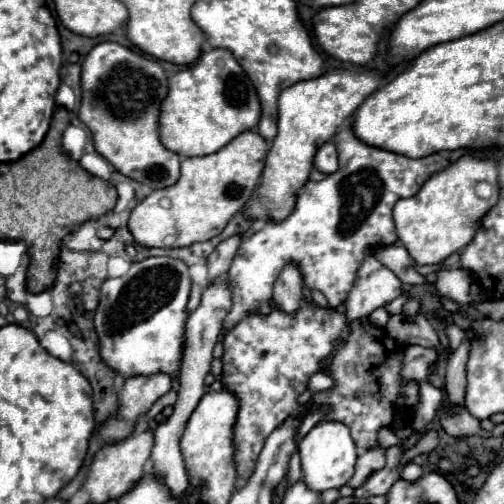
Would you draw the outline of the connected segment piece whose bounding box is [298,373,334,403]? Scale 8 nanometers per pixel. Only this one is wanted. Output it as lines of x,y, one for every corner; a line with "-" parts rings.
316,373
316,375
310,377
306,391
304,391
298,399
300,399
302,403
308,403
308,401
310,401
310,395
320,393
320,391
328,391
328,389
332,389
332,387
334,387
334,379
332,379
332,377
322,375
322,373

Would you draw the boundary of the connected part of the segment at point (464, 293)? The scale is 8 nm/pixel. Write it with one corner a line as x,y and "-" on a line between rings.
462,267
440,269
438,279
436,279
436,289
440,295
450,297
456,303
460,303
460,311
466,313
466,305
470,301
470,295
468,295
470,283
472,283
472,275
468,271
464,271

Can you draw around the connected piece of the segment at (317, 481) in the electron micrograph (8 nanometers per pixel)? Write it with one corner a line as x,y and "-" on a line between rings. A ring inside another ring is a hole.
324,419
316,423
300,441
298,445
300,459
302,459
302,477
304,483
314,491
326,491
332,487
342,487
354,475
356,465
356,443
344,423
336,423

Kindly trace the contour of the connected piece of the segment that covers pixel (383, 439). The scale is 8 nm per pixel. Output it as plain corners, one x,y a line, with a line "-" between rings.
382,427
382,429
380,429
380,435
378,435
378,443
380,443
382,447
392,447
392,445
402,445
404,441
400,441
400,439
390,431
390,427

